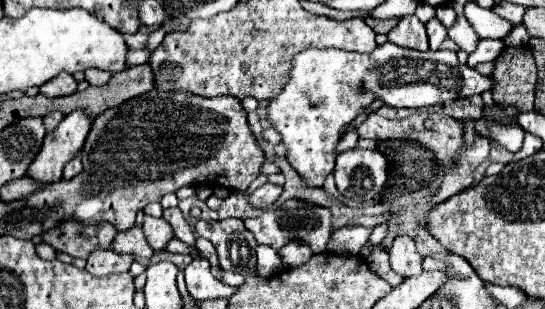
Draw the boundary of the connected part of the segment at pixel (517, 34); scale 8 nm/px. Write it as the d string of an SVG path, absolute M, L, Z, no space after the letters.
M523 24L515 26L511 30L511 34L503 38L503 42L505 42L505 46L529 46L529 36L527 36L527 30L523 28Z

